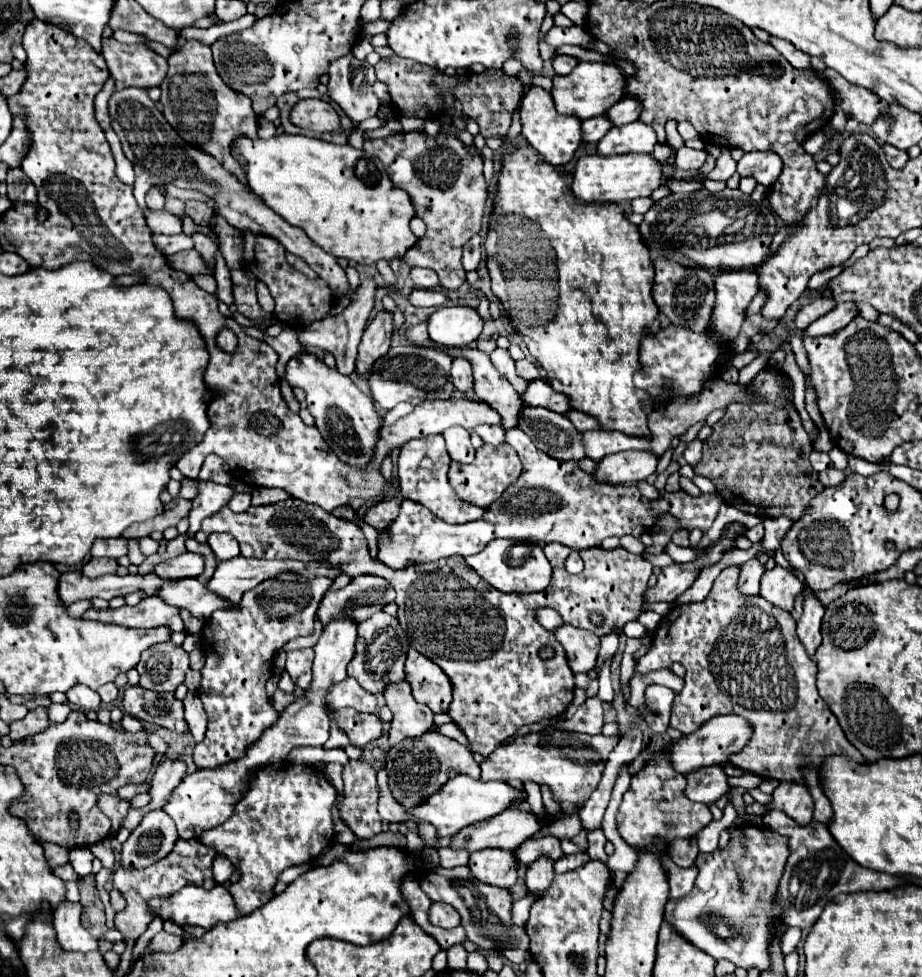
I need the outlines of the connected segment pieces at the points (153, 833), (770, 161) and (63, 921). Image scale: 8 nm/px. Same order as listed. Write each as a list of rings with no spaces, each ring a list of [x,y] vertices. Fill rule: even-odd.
[[[161,808],[153,810],[131,832],[127,842],[123,842],[121,864],[127,868],[151,866],[173,850],[177,838],[173,818],[169,818]]]
[[[747,152],[739,162],[737,162],[737,174],[739,176],[751,176],[763,186],[771,186],[779,172],[781,172],[781,160],[777,158],[775,152]]]
[[[63,902],[55,910],[53,926],[57,932],[57,942],[63,950],[77,950],[77,952],[91,952],[99,950],[99,940],[93,938],[79,920],[81,904]]]

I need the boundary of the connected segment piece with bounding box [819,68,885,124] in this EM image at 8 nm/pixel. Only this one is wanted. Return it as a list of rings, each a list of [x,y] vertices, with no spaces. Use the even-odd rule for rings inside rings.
[[[825,68],[819,74],[837,88],[837,92],[841,94],[841,108],[849,118],[855,118],[863,124],[871,124],[885,110],[885,102],[875,92],[847,82],[839,72]]]

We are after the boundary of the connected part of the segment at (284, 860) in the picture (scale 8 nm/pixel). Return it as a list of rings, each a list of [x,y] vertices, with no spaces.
[[[287,760],[265,766],[255,774],[249,792],[237,802],[233,816],[199,836],[201,842],[207,842],[217,854],[227,856],[241,872],[239,882],[231,884],[229,892],[243,914],[253,912],[273,898],[271,890],[281,870],[309,862],[311,858],[315,860],[333,842],[335,822],[331,808],[335,792],[321,792],[321,778],[313,778],[315,775],[310,767]]]

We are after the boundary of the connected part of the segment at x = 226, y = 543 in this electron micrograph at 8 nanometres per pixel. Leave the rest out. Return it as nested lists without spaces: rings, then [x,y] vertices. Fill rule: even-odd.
[[[211,534],[209,546],[217,560],[229,560],[239,556],[239,544],[235,542],[235,538],[231,538],[231,534]]]

